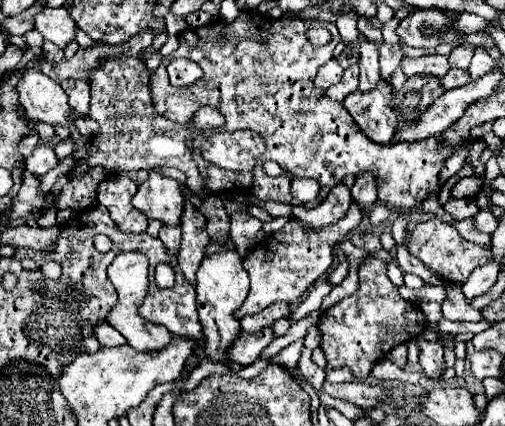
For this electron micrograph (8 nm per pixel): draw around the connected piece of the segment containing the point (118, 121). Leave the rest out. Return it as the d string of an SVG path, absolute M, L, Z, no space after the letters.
M112 57L102 61L98 69L90 73L92 83L92 99L90 99L90 115L94 121L100 123L98 137L88 143L88 157L78 161L72 169L68 183L64 185L60 197L56 199L54 207L60 209L86 209L94 205L98 183L104 181L110 173L128 173L138 169L152 169L152 167L176 167L188 179L186 185L198 193L204 193L202 177L196 169L192 159L192 141L206 133L208 129L220 129L224 125L224 115L216 111L216 107L200 107L196 111L196 123L174 123L164 119L156 113L150 91L148 91L148 75L150 71L142 63L140 57Z

